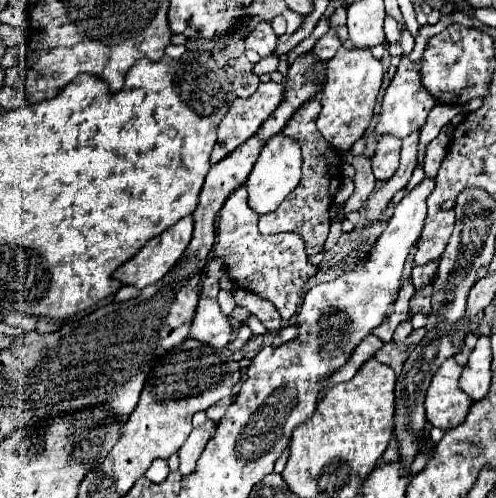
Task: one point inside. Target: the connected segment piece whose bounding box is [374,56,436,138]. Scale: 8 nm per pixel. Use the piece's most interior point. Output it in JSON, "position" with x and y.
{"position":[406,104]}

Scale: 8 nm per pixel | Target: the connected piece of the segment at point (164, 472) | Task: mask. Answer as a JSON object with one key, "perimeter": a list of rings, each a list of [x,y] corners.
{"perimeter":[[[158,458],[158,460],[154,460],[152,462],[152,466],[148,468],[148,472],[146,472],[146,478],[148,480],[152,480],[152,482],[164,482],[166,480],[166,476],[168,476],[168,460],[162,460],[162,458]]]}

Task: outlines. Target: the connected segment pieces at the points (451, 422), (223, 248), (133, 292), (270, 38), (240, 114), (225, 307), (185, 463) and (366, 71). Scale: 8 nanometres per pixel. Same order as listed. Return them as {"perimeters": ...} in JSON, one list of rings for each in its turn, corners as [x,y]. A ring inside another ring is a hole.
{"perimeters":[[[[448,358],[432,376],[426,394],[426,420],[436,428],[456,428],[464,422],[472,406],[472,398],[458,386],[460,374],[462,366],[454,358]]],[[[240,186],[220,210],[218,222],[218,244],[214,246],[214,256],[222,258],[226,270],[232,274],[236,284],[242,290],[254,292],[264,300],[270,300],[280,312],[282,320],[292,320],[296,314],[304,284],[318,272],[316,266],[308,264],[308,256],[304,252],[304,240],[292,232],[264,236],[258,232],[258,214],[248,208],[248,192],[246,186]]],[[[122,286],[116,294],[114,294],[114,302],[126,302],[126,300],[132,300],[140,294],[138,288],[132,288],[132,286]]],[[[260,22],[246,38],[246,48],[256,50],[262,58],[272,54],[276,48],[276,34],[268,22]]],[[[266,82],[266,84],[260,84],[250,98],[246,100],[236,98],[228,110],[228,116],[222,120],[218,128],[218,140],[212,150],[210,164],[220,162],[226,154],[230,154],[250,136],[254,136],[260,124],[282,102],[282,96],[284,96],[284,88],[280,84]]],[[[220,290],[220,294],[218,294],[218,302],[220,302],[220,308],[222,308],[222,312],[224,312],[226,316],[230,316],[232,310],[236,308],[234,296],[232,296],[232,292],[228,292],[228,290]]],[[[206,420],[200,428],[194,428],[188,436],[188,440],[184,442],[184,446],[178,450],[180,456],[180,472],[182,474],[192,474],[196,468],[196,460],[200,458],[204,446],[208,444],[208,440],[212,438],[212,432],[216,432],[216,424]]],[[[340,48],[336,56],[326,62],[326,84],[320,94],[322,112],[318,118],[318,130],[336,150],[348,152],[370,126],[382,76],[382,64],[370,54],[368,48]]]]}

